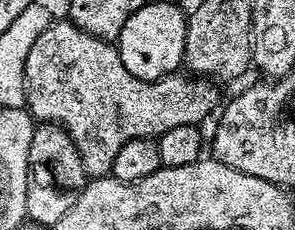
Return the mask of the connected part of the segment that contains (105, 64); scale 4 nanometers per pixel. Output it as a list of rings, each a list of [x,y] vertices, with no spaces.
[[[70,20],[62,21],[52,21],[51,26],[44,30],[29,50],[26,67],[26,105],[31,117],[40,123],[53,122],[70,132],[88,175],[110,175],[113,160],[119,155],[121,148],[125,148],[133,140],[158,139],[160,134],[169,132],[169,128],[181,128],[181,124],[199,126],[211,113],[216,113],[220,105],[220,87],[214,81],[176,72],[166,74],[155,82],[142,82],[137,80],[137,76],[133,76],[133,72],[129,72],[129,68],[125,68],[125,64],[121,64],[118,45],[77,28]]]

